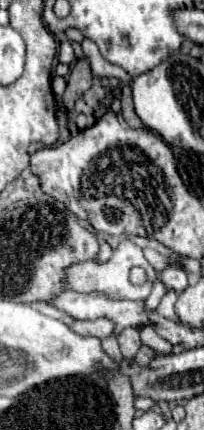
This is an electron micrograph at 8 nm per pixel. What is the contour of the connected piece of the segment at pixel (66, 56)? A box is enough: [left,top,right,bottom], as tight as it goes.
[58,40,76,64]

